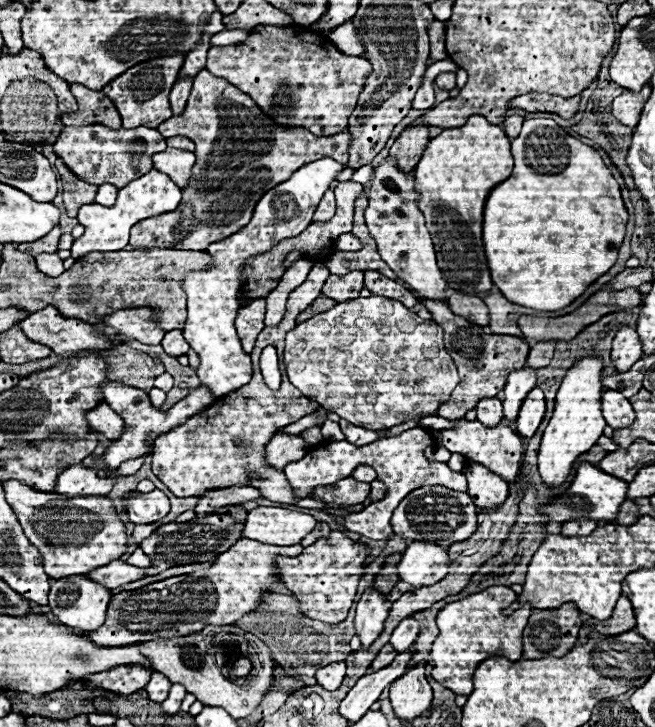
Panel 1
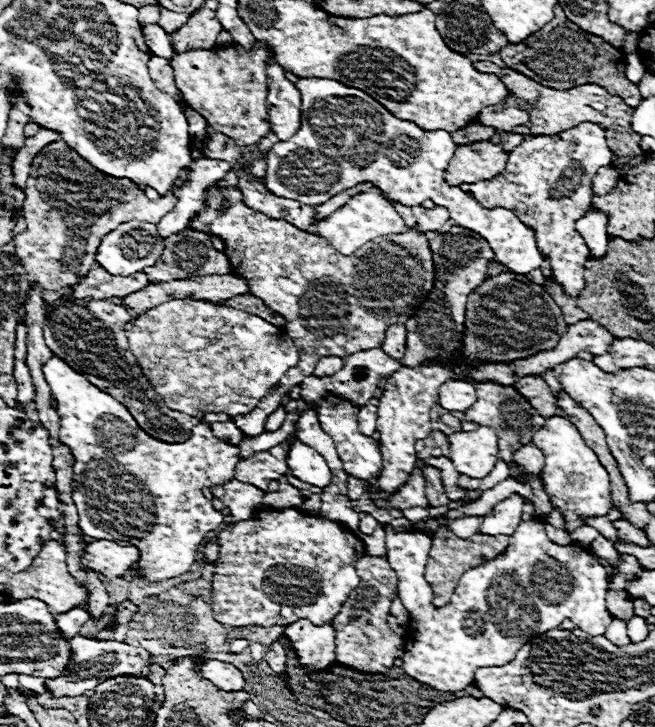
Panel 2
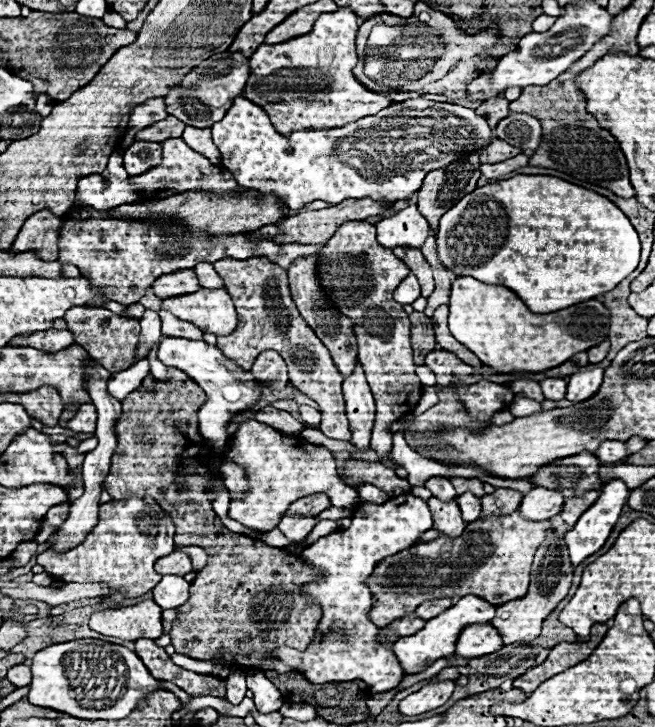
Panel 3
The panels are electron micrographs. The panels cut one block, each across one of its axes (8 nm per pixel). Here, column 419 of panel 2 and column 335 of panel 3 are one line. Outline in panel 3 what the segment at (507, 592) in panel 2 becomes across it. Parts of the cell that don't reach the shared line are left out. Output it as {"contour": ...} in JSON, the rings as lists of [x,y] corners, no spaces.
{"contour":[[[404,492],[392,496],[384,504],[360,504],[352,516],[350,528],[322,536],[305,548],[300,555],[302,560],[322,571],[313,582],[304,584],[306,596],[318,602],[324,610],[322,622],[316,628],[314,642],[306,650],[298,652],[294,648],[280,648],[274,652],[274,658],[292,668],[300,668],[312,684],[364,680],[372,692],[388,692],[396,688],[402,680],[402,668],[396,656],[376,642],[380,628],[368,618],[372,598],[364,586],[364,578],[372,574],[382,558],[418,544],[420,534],[430,528],[432,516],[428,504],[422,498]]]}

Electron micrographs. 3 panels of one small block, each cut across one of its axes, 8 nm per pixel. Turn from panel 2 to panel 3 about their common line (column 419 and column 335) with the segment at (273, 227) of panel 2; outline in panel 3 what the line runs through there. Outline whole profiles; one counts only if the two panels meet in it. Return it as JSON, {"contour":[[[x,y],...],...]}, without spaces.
{"contour":[[[344,222],[322,246],[316,270],[320,272],[316,278],[326,298],[352,320],[354,336],[358,340],[358,360],[376,400],[370,448],[384,456],[392,450],[394,434],[390,432],[390,424],[414,412],[422,396],[422,382],[414,374],[416,364],[412,362],[410,320],[402,310],[402,304],[392,298],[392,292],[410,270],[392,254],[392,250],[376,242],[376,228],[368,222]]]}

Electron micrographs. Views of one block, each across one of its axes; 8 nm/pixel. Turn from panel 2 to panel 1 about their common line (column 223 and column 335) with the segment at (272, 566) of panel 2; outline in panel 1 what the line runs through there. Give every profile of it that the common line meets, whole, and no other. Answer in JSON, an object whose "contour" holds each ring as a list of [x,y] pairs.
{"contour":[[[332,530],[328,538],[304,548],[296,558],[278,558],[276,568],[280,582],[294,592],[300,600],[300,608],[306,616],[328,624],[338,624],[346,618],[350,604],[354,602],[358,580],[364,574],[366,548],[344,536],[342,530]]]}

